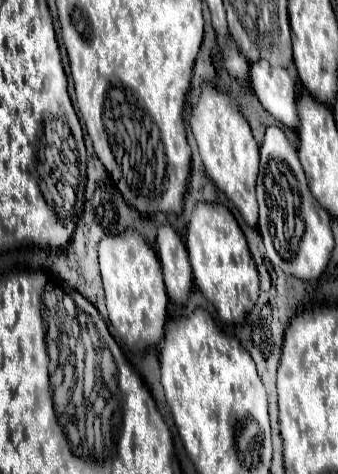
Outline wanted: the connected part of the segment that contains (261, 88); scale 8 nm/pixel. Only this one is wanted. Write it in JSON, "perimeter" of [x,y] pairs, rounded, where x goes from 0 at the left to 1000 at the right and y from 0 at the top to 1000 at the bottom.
{"perimeter":[[[772,124],[743,137],[743,184],[796,243],[843,268],[879,272],[879,175],[861,162],[808,162],[802,137]]]}

